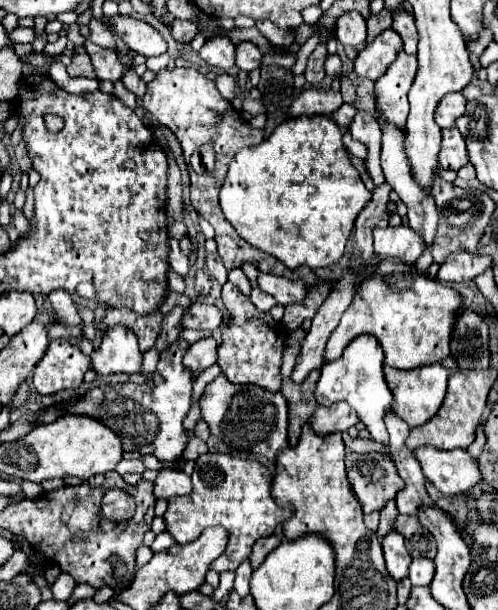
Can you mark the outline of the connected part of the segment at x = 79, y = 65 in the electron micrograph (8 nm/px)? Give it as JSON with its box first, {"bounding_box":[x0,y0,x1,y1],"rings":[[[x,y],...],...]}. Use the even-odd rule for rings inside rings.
{"bounding_box":[68,47,96,79],"rings":[[[74,47],[72,63],[68,65],[68,75],[70,77],[88,77],[88,79],[96,77],[92,63],[90,63],[90,55],[86,55],[84,47]]]}

